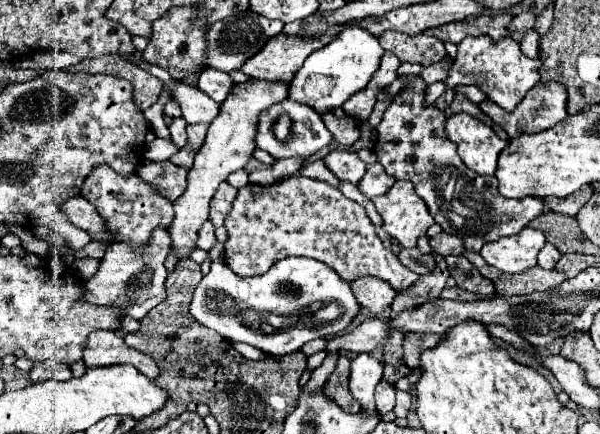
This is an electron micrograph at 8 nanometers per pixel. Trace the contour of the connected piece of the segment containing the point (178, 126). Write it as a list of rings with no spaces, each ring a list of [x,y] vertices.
[[[182,117],[170,119],[170,135],[172,135],[172,141],[176,145],[184,147],[184,143],[186,143],[186,121]]]

